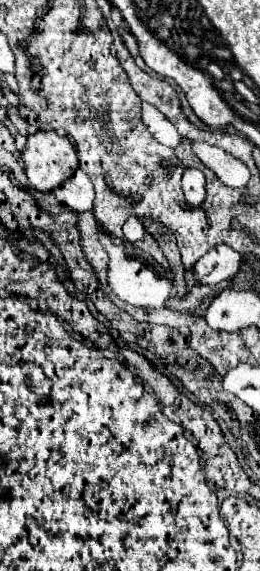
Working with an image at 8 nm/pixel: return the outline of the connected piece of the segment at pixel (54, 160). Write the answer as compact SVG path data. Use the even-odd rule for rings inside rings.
M37 131L29 135L27 145L21 151L21 159L23 159L23 167L25 167L25 175L29 183L43 193L53 191L79 169L79 159L77 159L77 151L73 143L69 141L69 137L61 137L55 131Z

